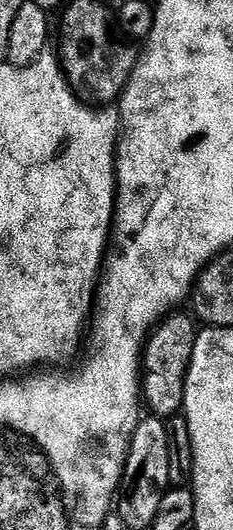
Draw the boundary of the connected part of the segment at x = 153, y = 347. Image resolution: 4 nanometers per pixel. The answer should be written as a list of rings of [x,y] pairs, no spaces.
[[[171,314],[158,325],[146,341],[143,353],[142,397],[148,411],[164,420],[178,415],[184,407],[186,372],[197,341],[197,326],[181,314]]]

